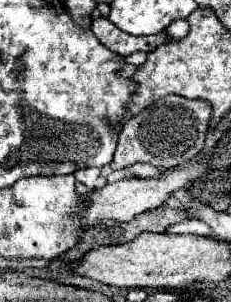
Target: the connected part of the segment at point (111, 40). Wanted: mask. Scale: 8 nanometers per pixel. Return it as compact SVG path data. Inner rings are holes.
M98 17L98 19L92 21L92 33L102 41L102 45L106 45L116 55L130 55L134 51L150 53L160 43L166 43L170 39L166 33L162 33L162 35L148 35L148 37L126 35L124 31L120 31L114 23L110 23L104 17Z

